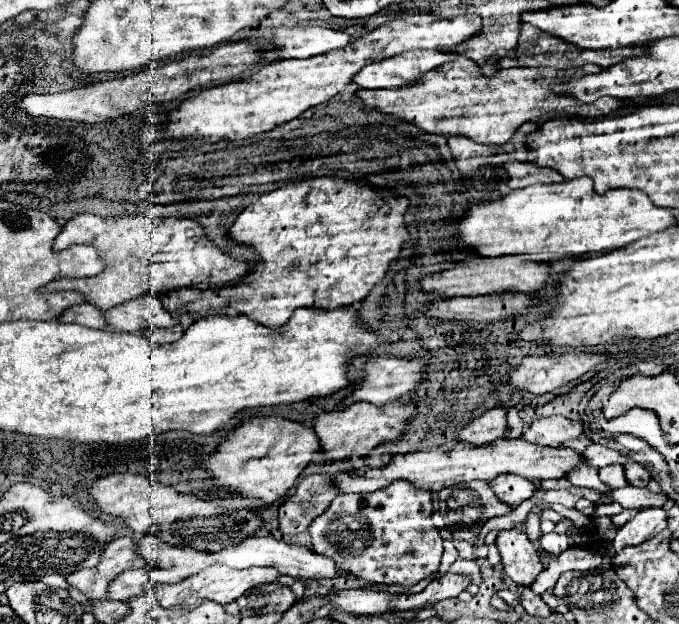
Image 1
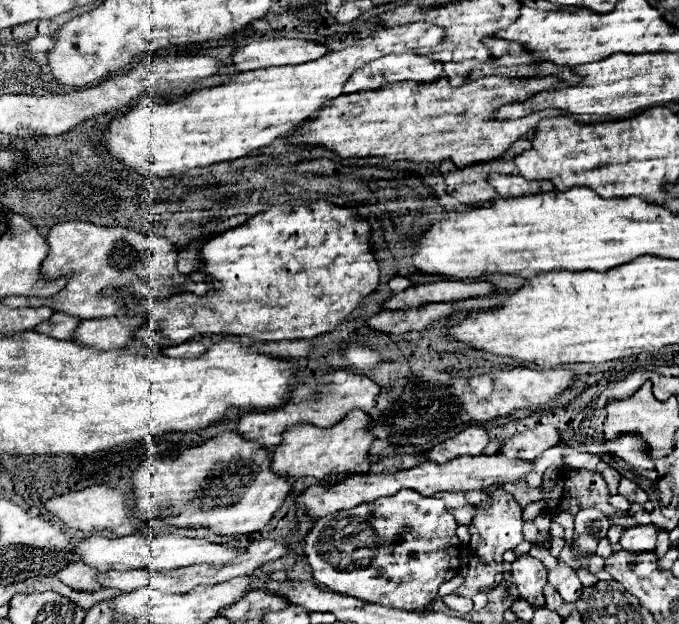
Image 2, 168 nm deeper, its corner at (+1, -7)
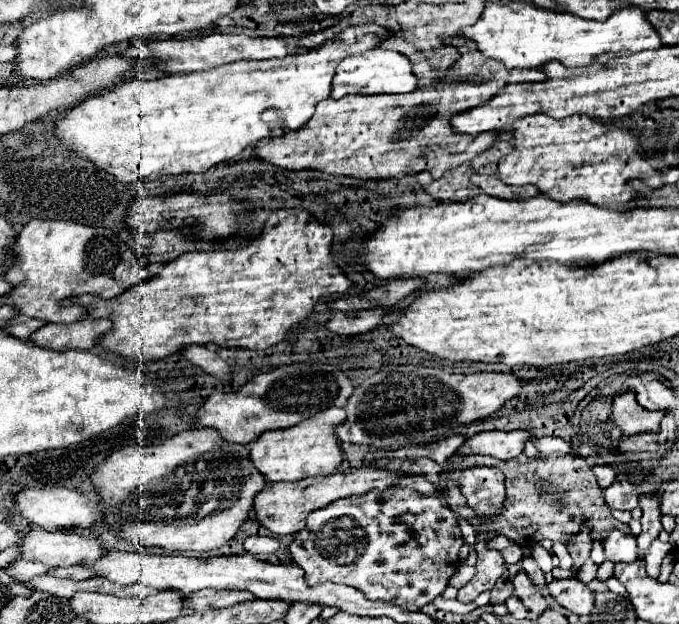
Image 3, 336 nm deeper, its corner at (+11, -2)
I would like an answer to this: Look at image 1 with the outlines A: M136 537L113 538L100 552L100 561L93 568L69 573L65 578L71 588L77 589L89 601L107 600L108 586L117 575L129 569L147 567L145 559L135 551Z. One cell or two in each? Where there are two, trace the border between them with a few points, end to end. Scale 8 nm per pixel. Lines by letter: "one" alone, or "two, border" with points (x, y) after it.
A: one

